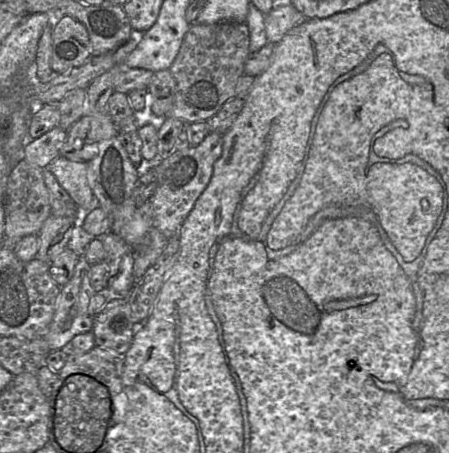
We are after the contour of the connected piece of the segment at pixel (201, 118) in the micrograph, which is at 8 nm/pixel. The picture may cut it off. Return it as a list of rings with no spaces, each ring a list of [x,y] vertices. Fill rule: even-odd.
[[[246,22],[193,23],[169,68],[176,82],[176,92],[167,117],[177,118],[187,124],[206,122],[223,104],[236,97],[236,84],[244,74],[244,65],[250,53],[249,44]]]

